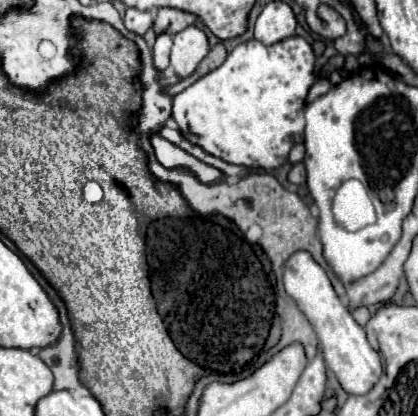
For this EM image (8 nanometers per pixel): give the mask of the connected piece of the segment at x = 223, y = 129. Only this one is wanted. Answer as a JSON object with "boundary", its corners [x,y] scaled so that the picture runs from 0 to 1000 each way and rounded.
{"boundary":[[[696,87],[634,111],[620,96],[572,106],[543,144],[414,240],[414,284],[438,327],[500,370],[586,404],[667,404],[691,361],[725,341],[730,236],[754,197],[754,125],[720,91]]]}

